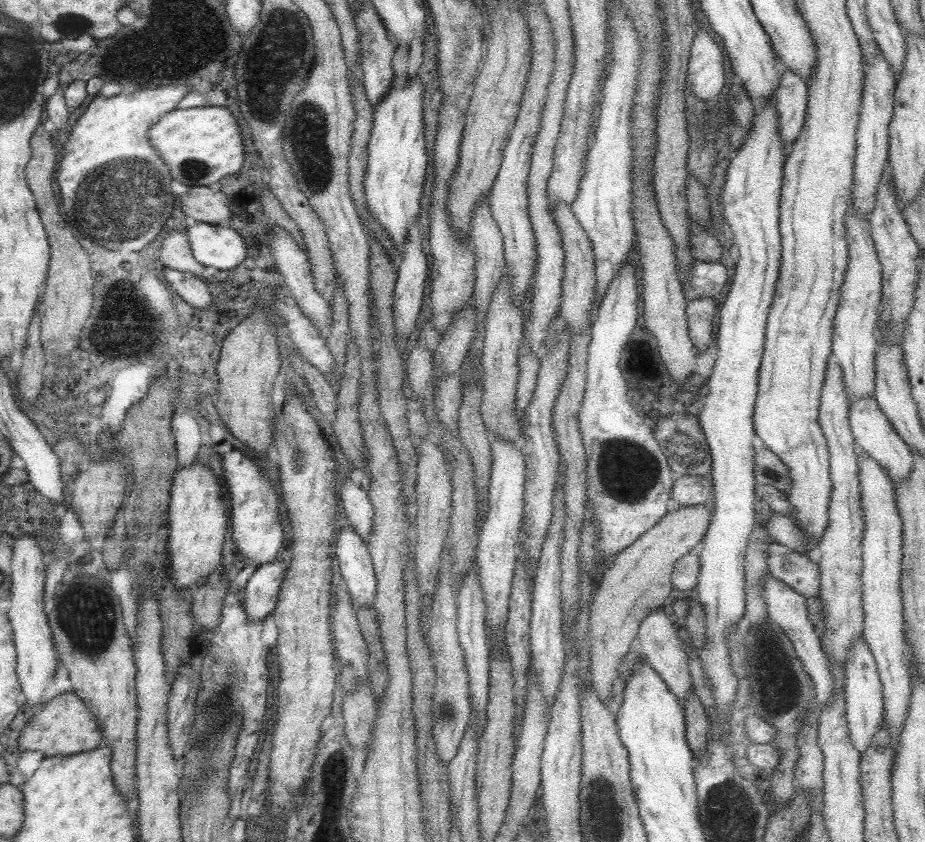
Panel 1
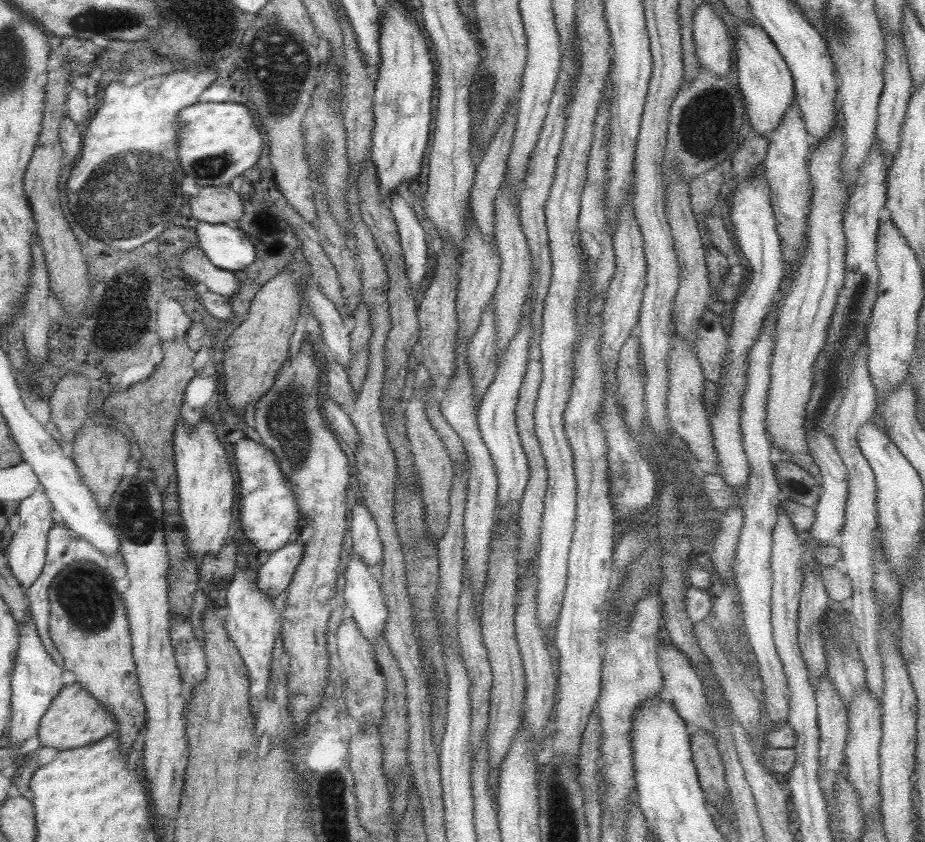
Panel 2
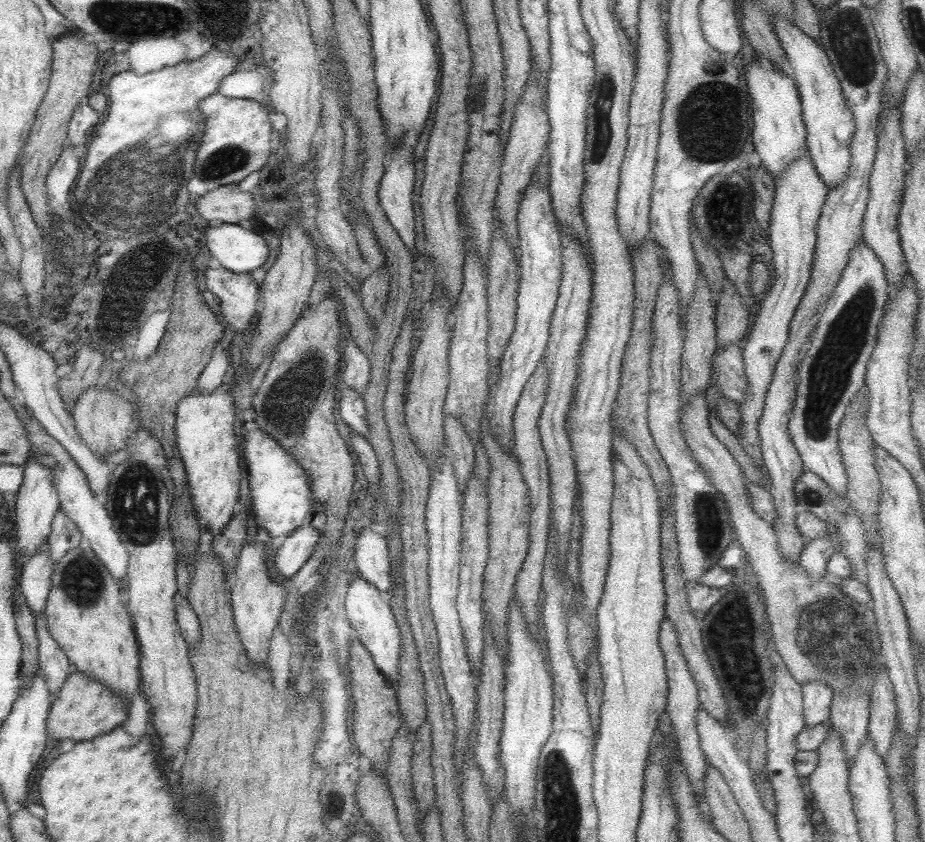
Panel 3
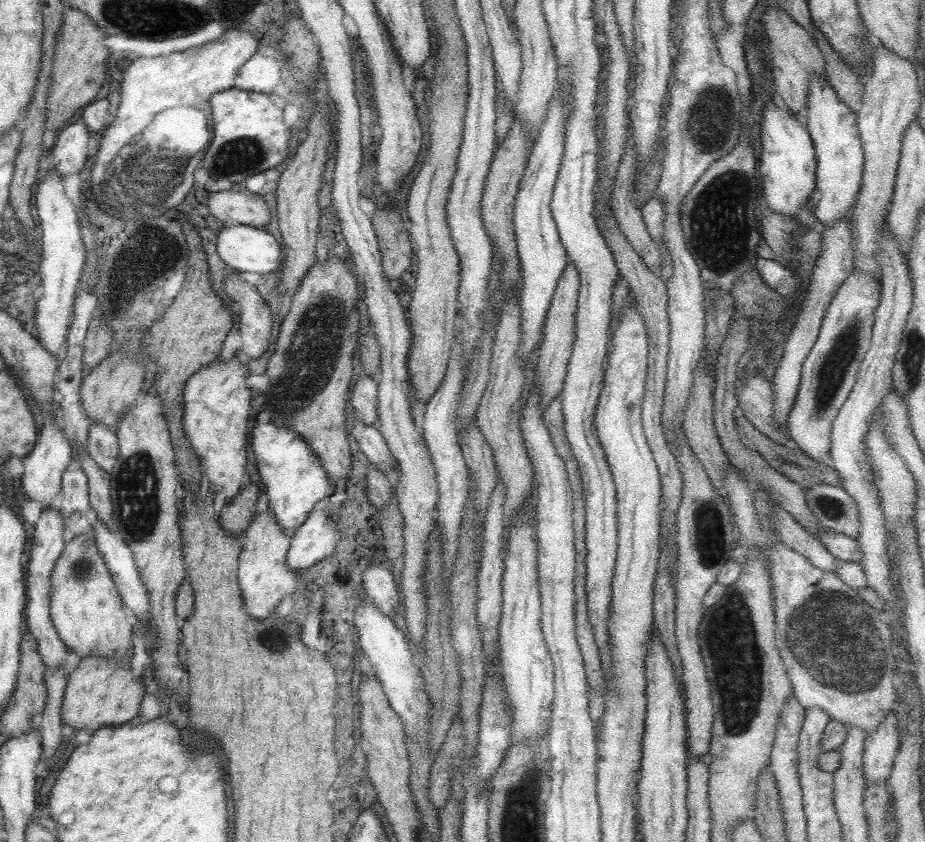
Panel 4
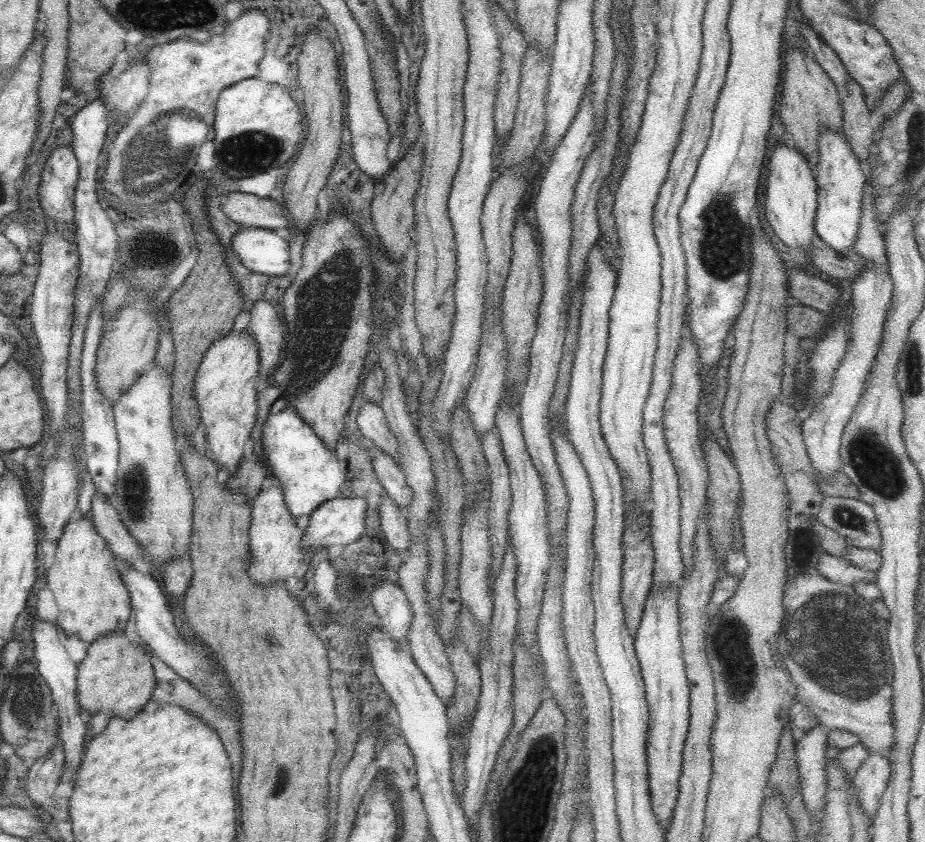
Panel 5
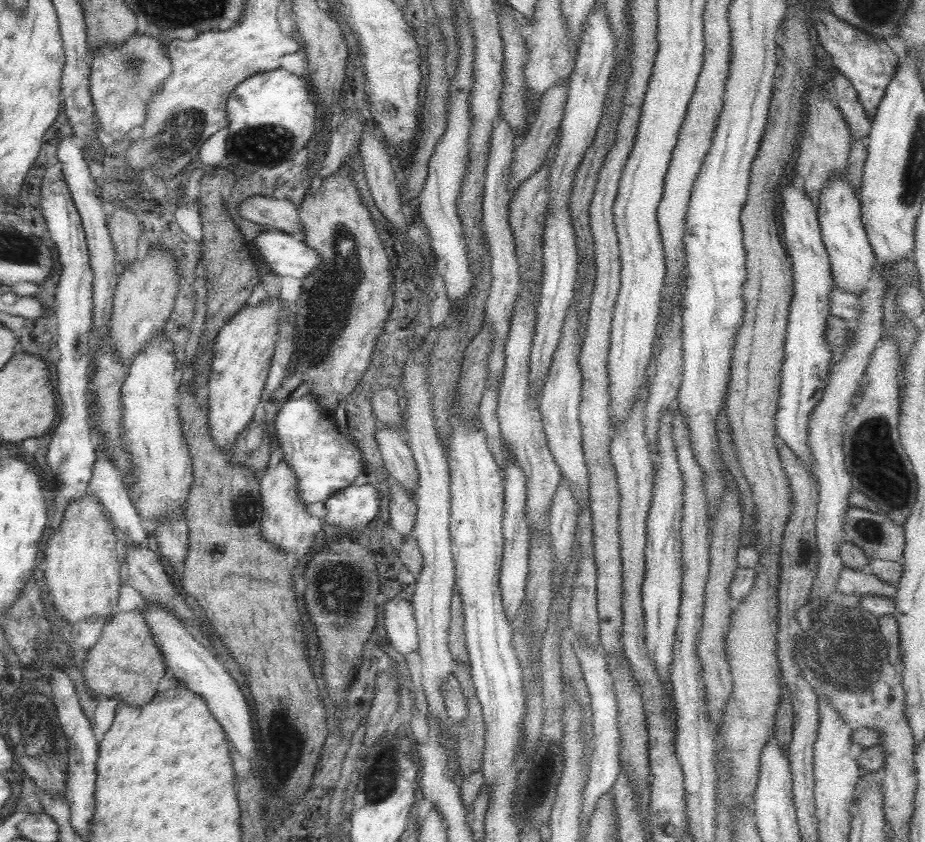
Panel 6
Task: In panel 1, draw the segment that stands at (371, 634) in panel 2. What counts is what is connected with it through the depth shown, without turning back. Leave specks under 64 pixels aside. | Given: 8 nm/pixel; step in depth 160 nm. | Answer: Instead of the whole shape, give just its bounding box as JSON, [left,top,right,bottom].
[333,526,376,612]

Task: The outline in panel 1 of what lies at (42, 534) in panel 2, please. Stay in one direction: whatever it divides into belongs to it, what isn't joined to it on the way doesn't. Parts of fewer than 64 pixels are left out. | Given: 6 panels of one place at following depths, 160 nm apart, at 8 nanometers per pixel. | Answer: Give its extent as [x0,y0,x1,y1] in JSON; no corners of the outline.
[3,535,59,706]

